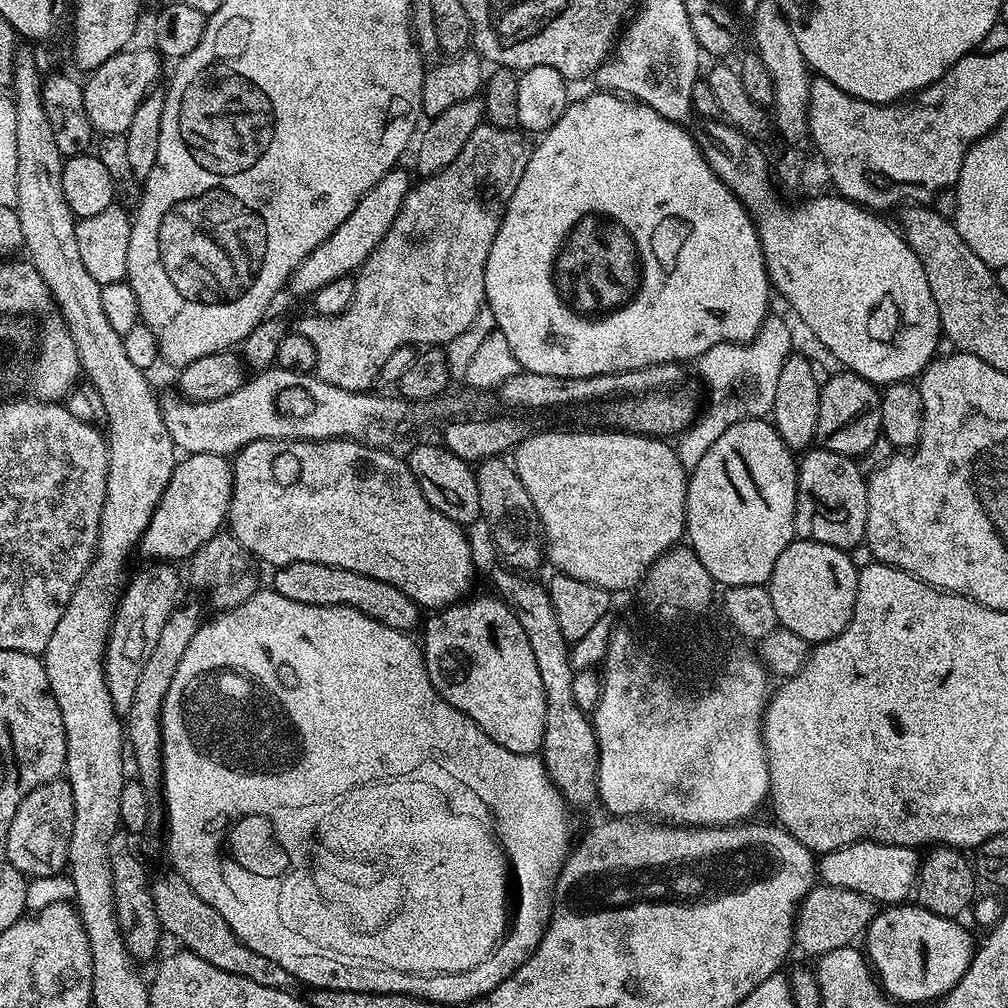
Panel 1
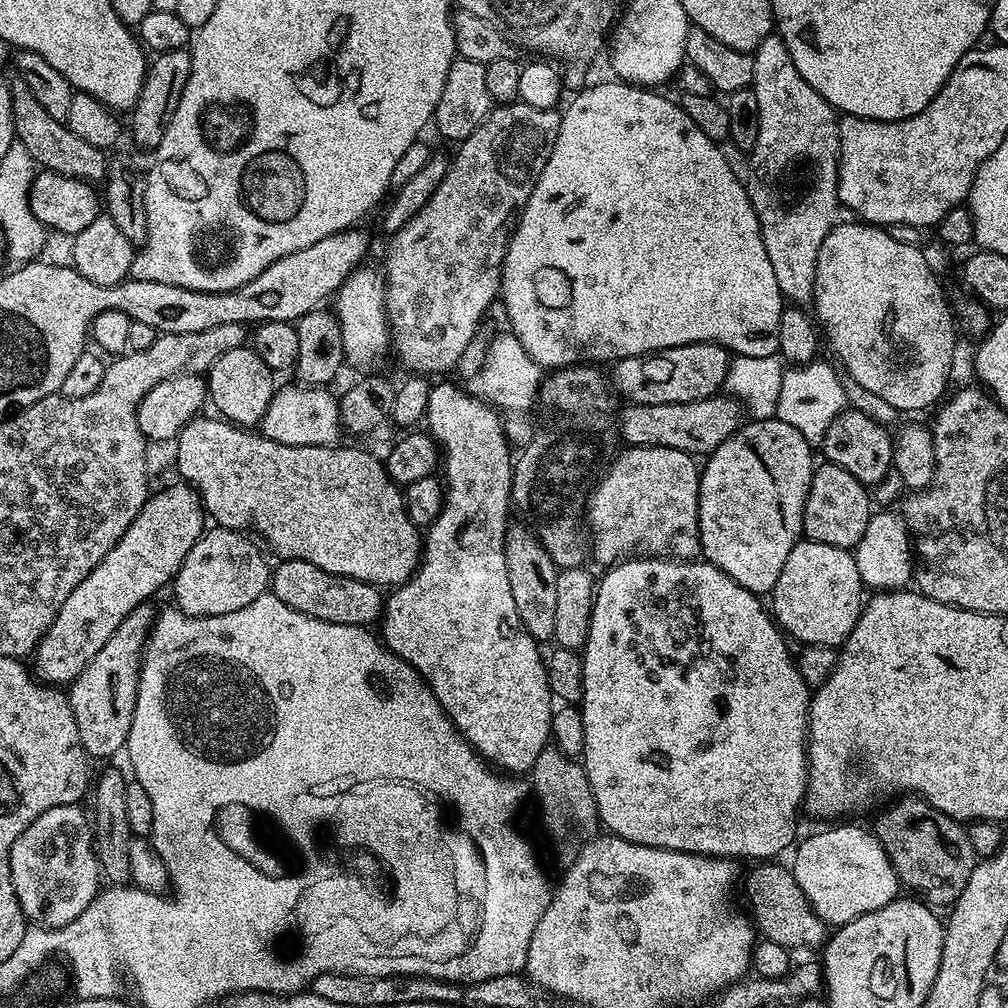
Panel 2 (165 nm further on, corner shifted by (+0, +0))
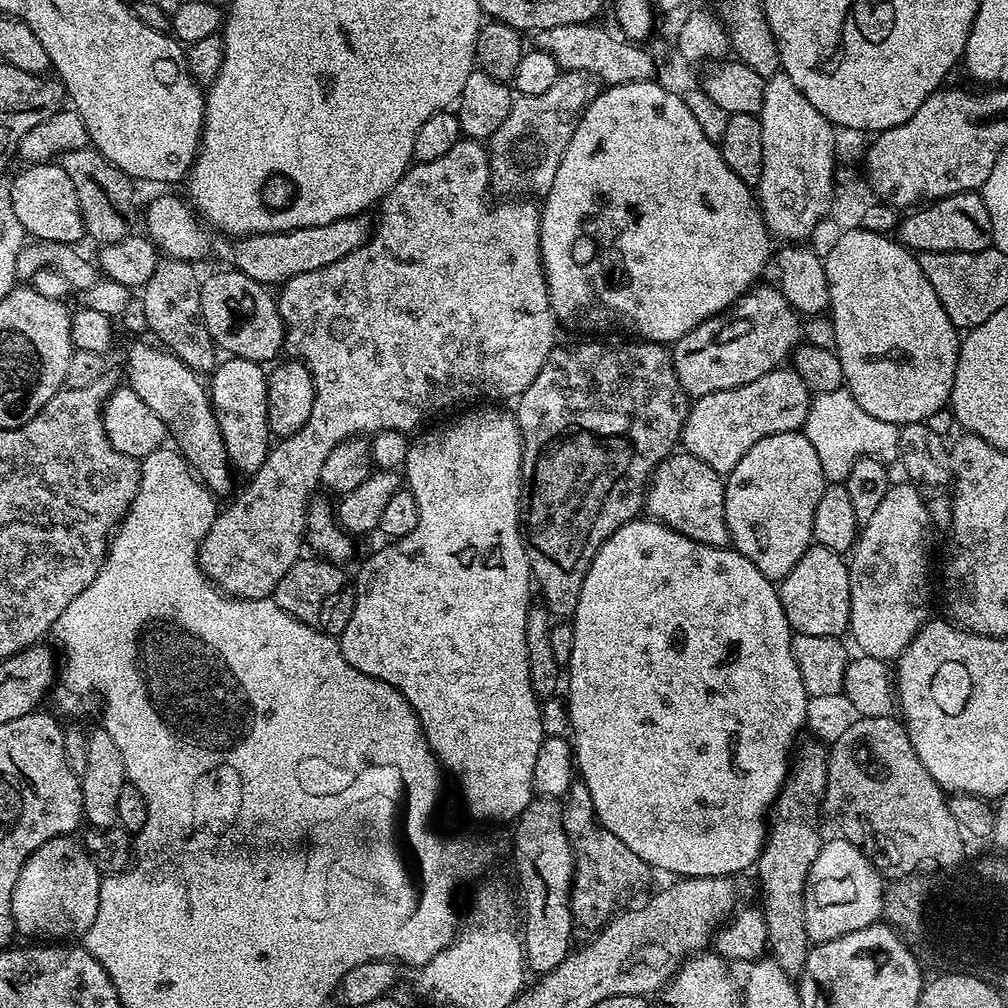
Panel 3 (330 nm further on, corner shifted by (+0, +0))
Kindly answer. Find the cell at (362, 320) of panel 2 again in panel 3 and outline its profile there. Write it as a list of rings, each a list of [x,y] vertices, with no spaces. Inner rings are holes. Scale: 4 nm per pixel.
[[[462,138],[450,150],[446,150],[446,154],[442,154],[442,158],[434,158],[434,162],[426,162],[421,164],[419,162],[413,163],[405,172],[404,177],[395,184],[390,191],[388,191],[383,200],[378,205],[380,211],[380,220],[375,221],[374,231],[368,240],[358,250],[354,250],[350,254],[346,254],[346,258],[338,258],[338,262],[330,262],[330,266],[322,266],[322,270],[310,270],[310,274],[298,274],[294,278],[290,278],[279,289],[278,303],[280,306],[280,317],[284,323],[284,347],[287,355],[292,358],[299,358],[308,365],[308,369],[312,372],[312,381],[316,387],[314,394],[314,406],[310,410],[310,418],[306,422],[306,426],[302,426],[302,430],[298,430],[293,436],[285,436],[279,441],[280,444],[269,451],[266,462],[262,462],[262,466],[250,477],[247,481],[248,485],[244,488],[244,493],[229,506],[228,509],[221,511],[217,515],[216,520],[210,526],[210,530],[206,534],[206,538],[200,543],[200,569],[203,570],[205,576],[220,589],[226,596],[235,596],[238,600],[266,600],[271,597],[273,590],[278,586],[278,582],[282,582],[282,574],[286,574],[286,570],[290,570],[290,566],[294,566],[296,561],[301,559],[303,549],[306,544],[306,521],[308,518],[308,506],[313,499],[315,488],[321,487],[320,475],[322,474],[322,462],[326,462],[326,457],[330,455],[330,450],[334,450],[334,446],[338,446],[342,441],[348,439],[349,436],[357,434],[375,434],[382,429],[394,430],[395,432],[403,432],[405,434],[411,433],[411,428],[419,429],[420,423],[423,420],[428,420],[431,416],[436,416],[444,407],[452,408],[455,404],[468,404],[464,406],[472,406],[477,402],[504,402],[500,400],[511,401],[513,398],[519,396],[526,390],[526,386],[530,386],[530,382],[534,382],[534,378],[538,378],[538,370],[542,370],[542,366],[546,362],[548,355],[552,353],[556,340],[556,328],[558,329],[558,321],[552,315],[552,307],[550,306],[550,298],[548,297],[548,283],[544,277],[544,263],[540,257],[540,208],[537,201],[532,198],[504,198],[500,205],[491,204],[488,201],[488,192],[490,193],[490,181],[492,175],[488,169],[488,149],[479,140],[470,140]]]

